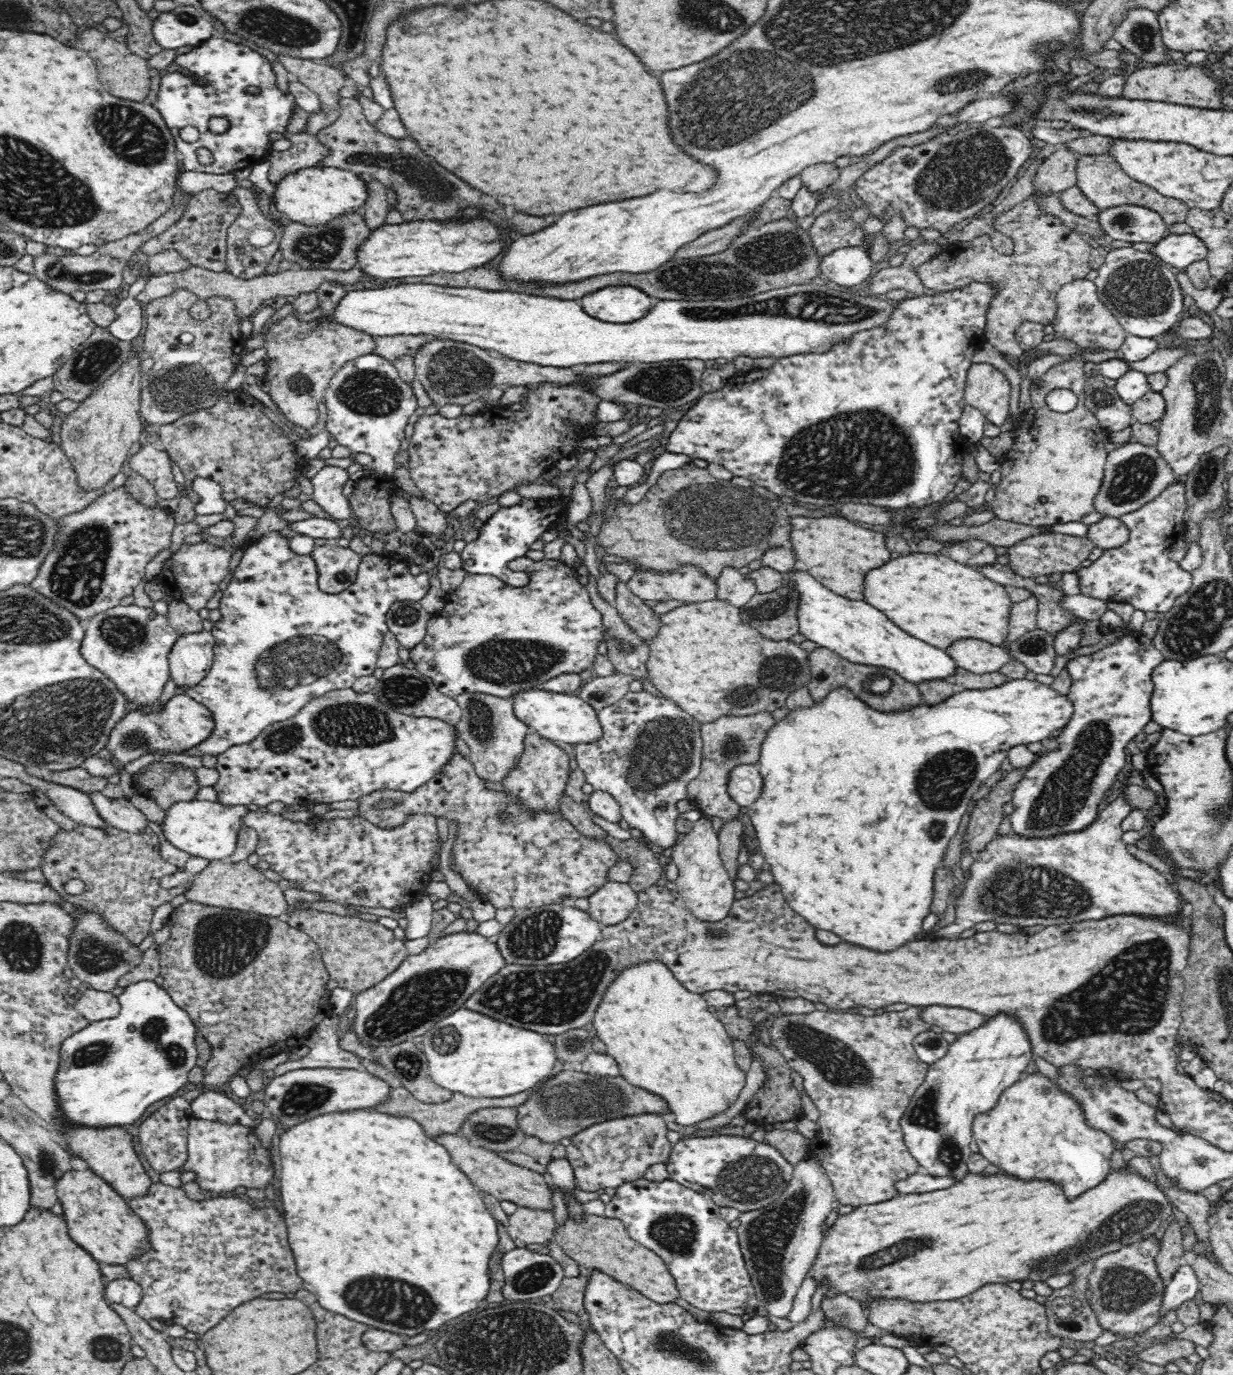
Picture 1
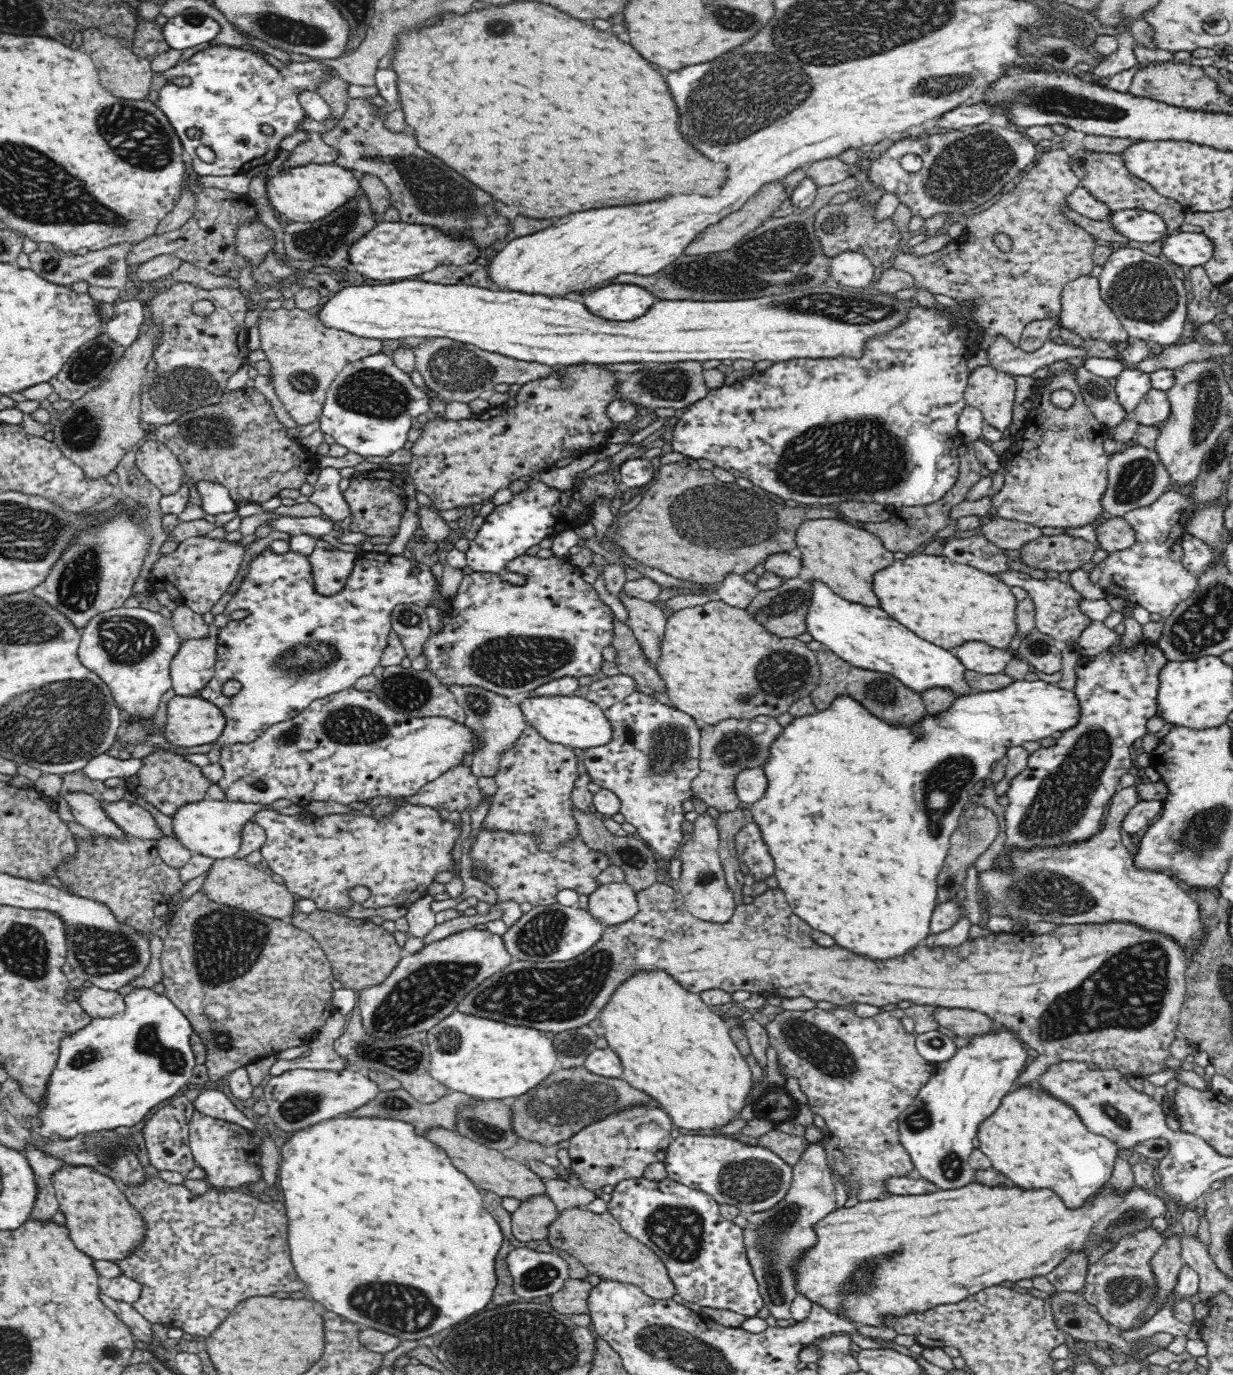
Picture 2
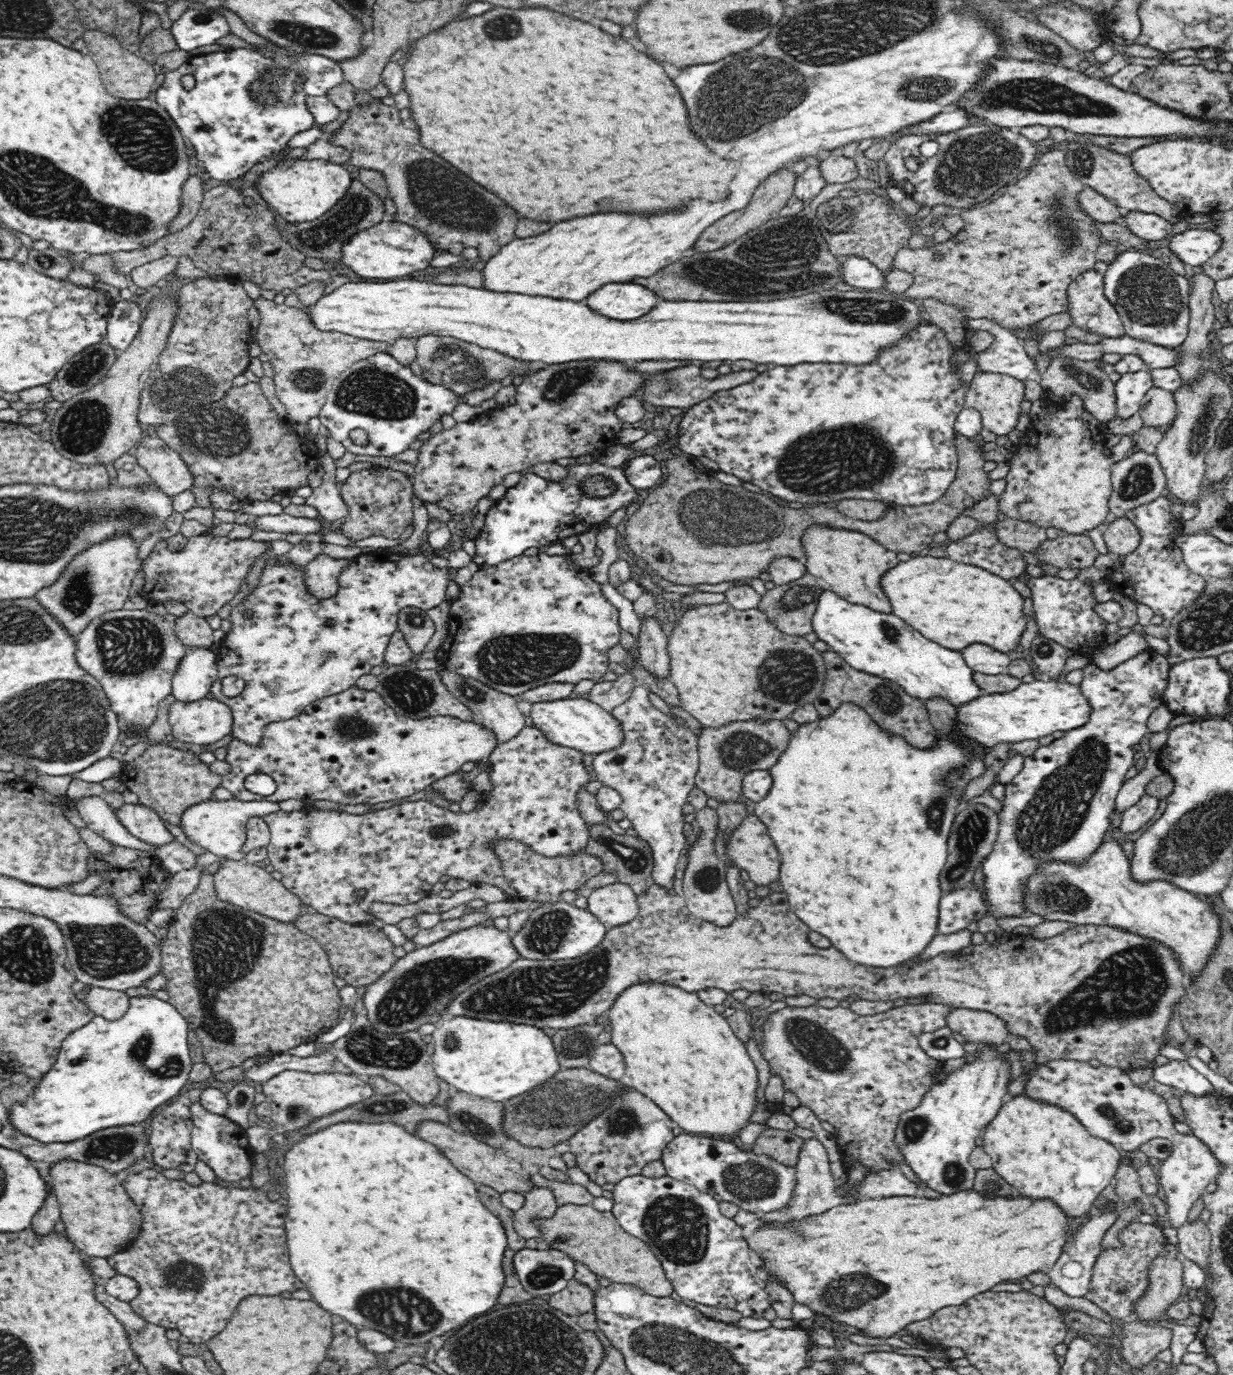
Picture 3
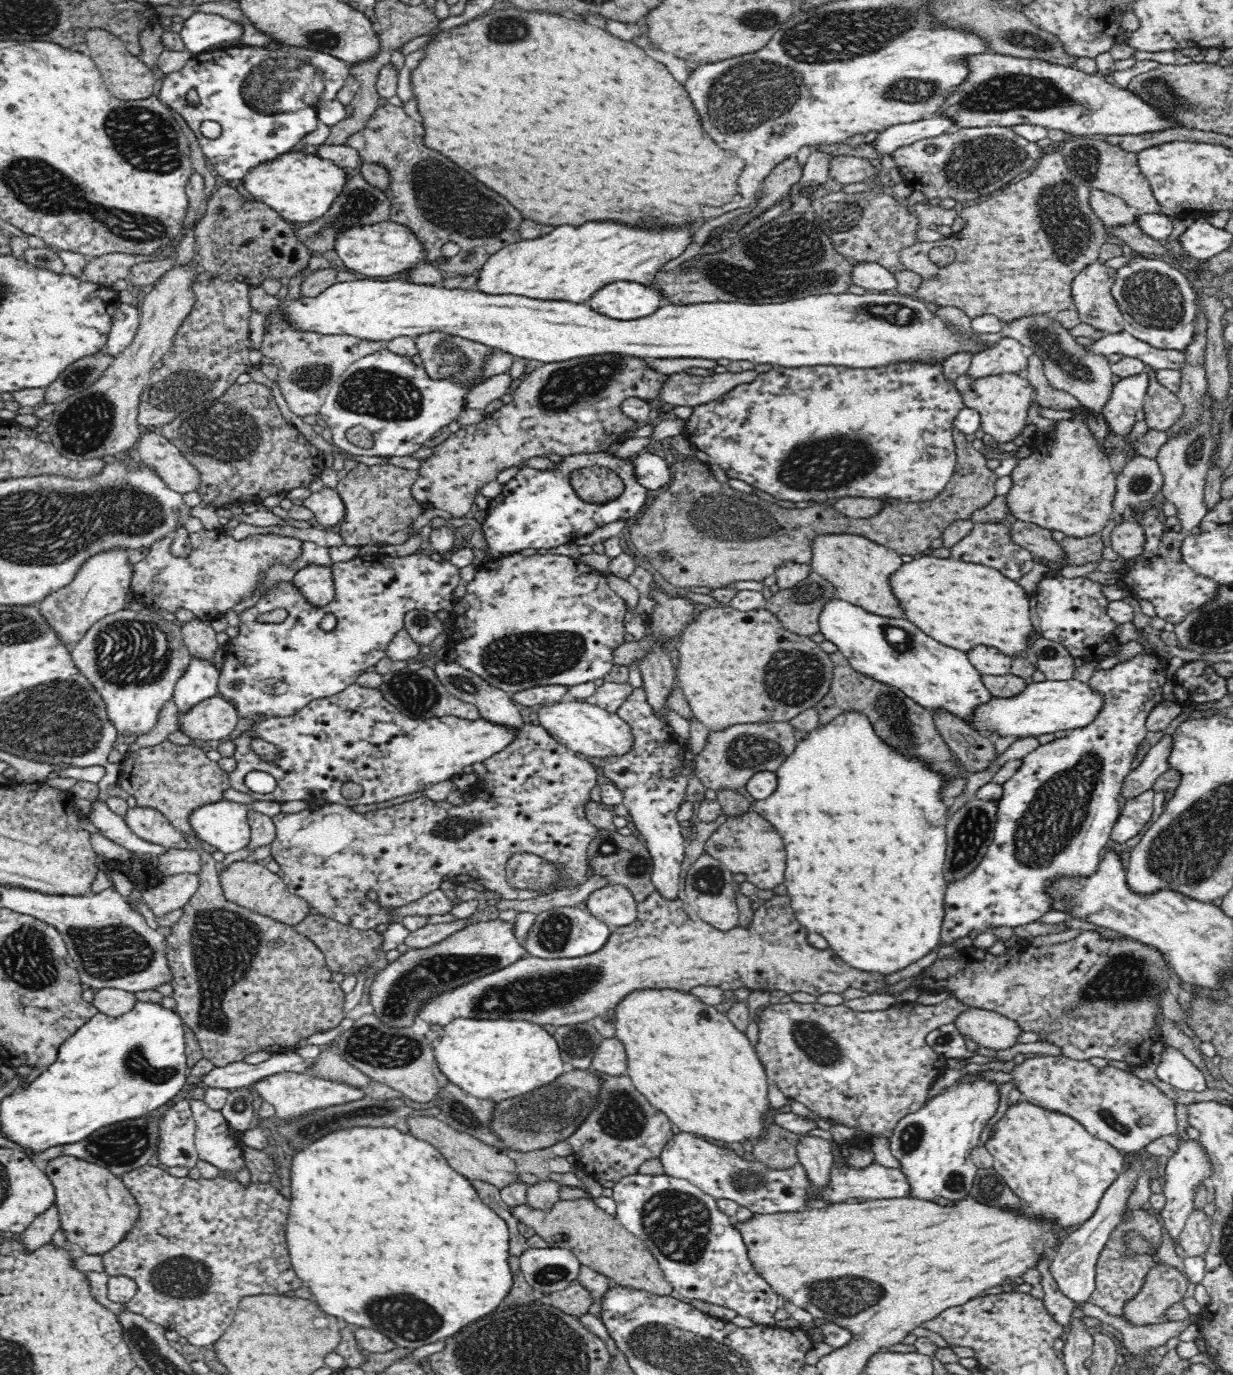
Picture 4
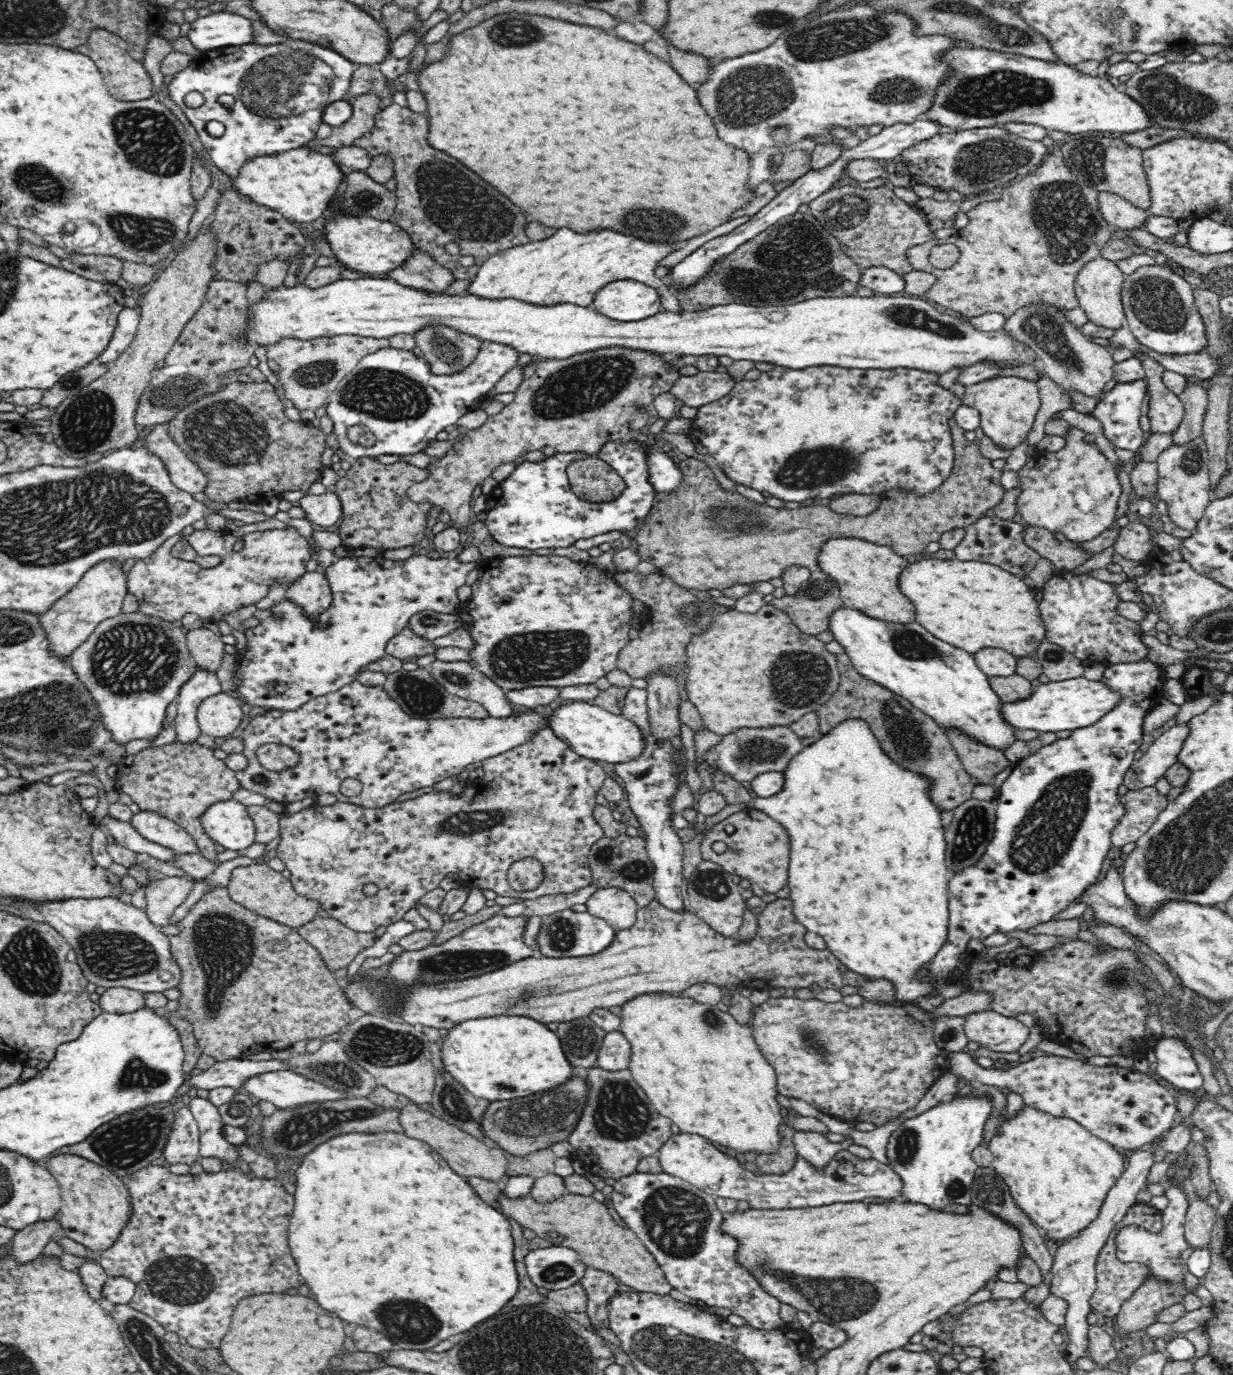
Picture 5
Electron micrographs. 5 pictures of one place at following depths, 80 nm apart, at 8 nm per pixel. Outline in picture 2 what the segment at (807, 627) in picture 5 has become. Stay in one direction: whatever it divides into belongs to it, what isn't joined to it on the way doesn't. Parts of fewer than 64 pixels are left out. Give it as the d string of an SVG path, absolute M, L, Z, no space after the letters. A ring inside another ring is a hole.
M794 577L785 579L778 587L769 591L758 591L754 600L746 606L748 615L758 620L760 625L764 625L766 631L778 638L796 637L798 634L806 632L804 618L808 610L808 598L810 597L810 583L807 579Z

